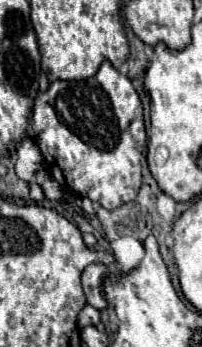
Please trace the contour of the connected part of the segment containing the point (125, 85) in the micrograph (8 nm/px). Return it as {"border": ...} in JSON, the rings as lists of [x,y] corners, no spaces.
{"border":[[[108,60],[102,62],[100,70],[88,80],[56,80],[46,92],[40,92],[34,102],[30,136],[40,146],[50,174],[68,192],[86,196],[106,210],[116,210],[136,198],[142,180],[142,148],[146,144],[142,104],[128,76],[120,74]]]}

